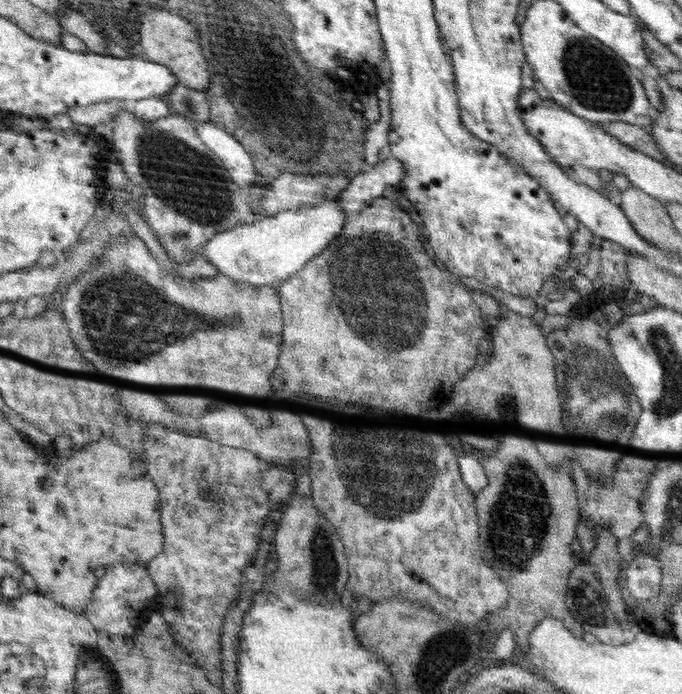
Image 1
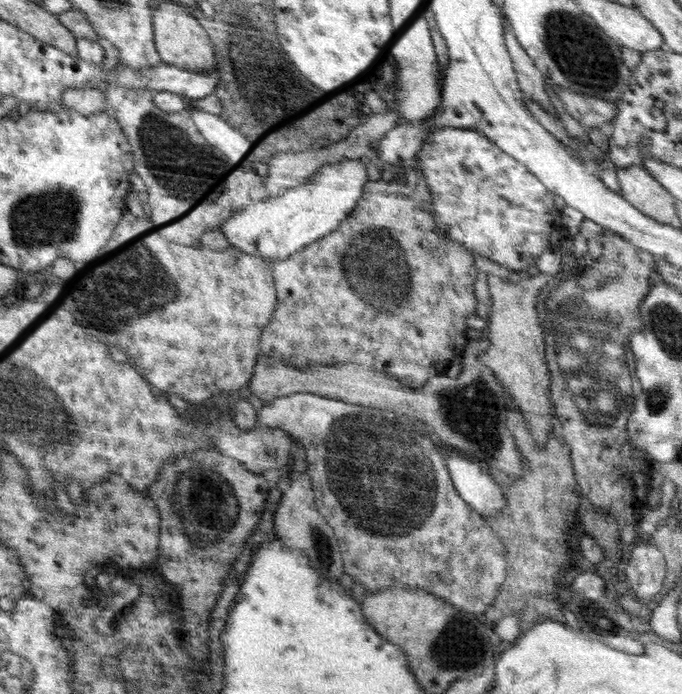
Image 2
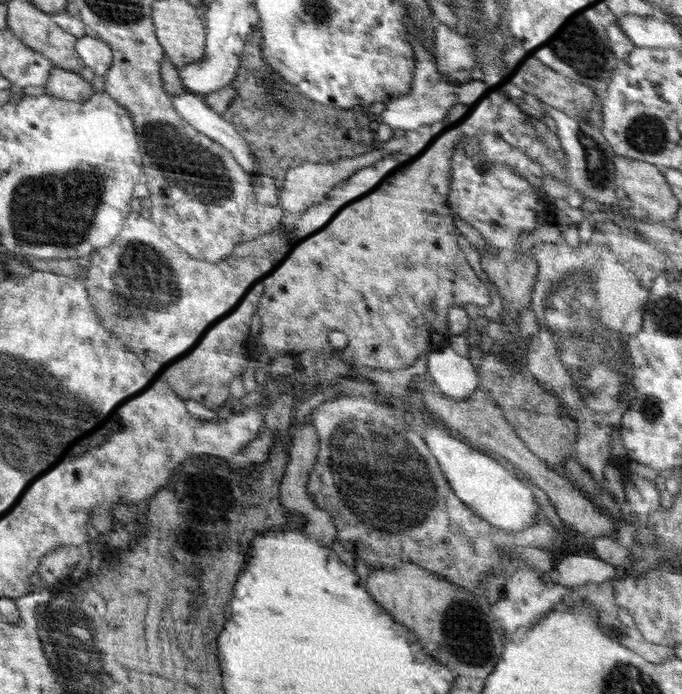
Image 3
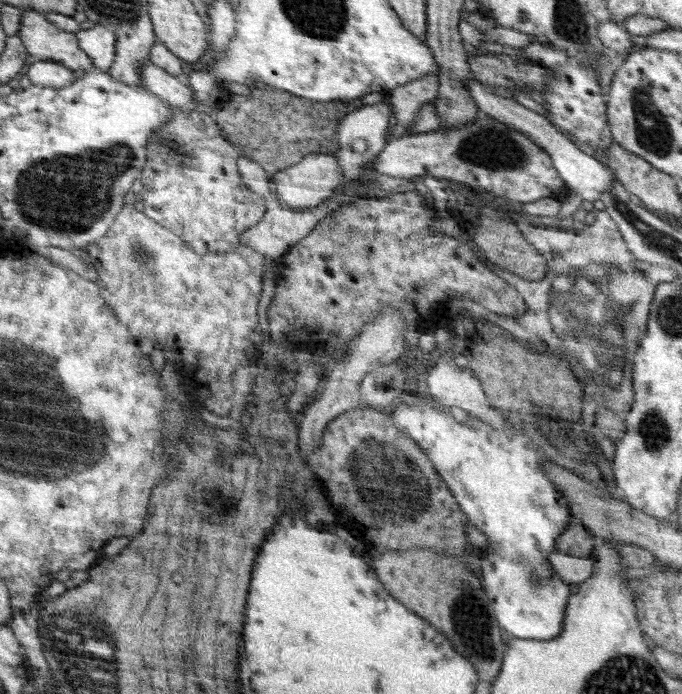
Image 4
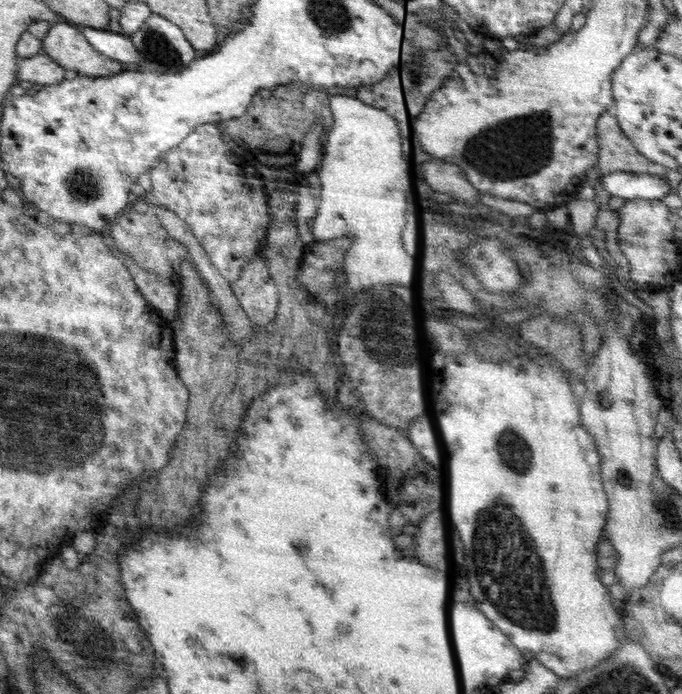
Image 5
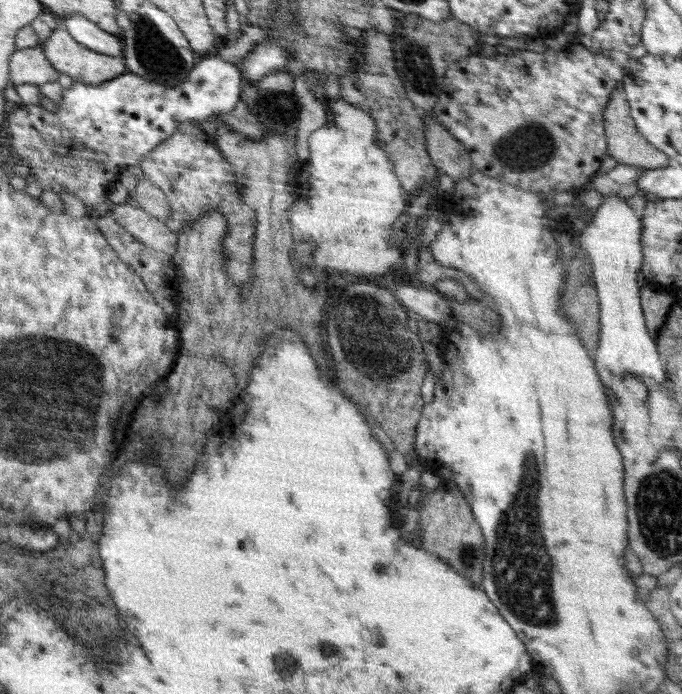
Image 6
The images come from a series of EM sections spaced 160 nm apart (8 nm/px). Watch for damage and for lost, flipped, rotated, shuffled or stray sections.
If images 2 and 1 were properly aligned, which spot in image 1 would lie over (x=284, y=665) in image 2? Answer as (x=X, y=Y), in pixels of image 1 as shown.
(x=288, y=661)

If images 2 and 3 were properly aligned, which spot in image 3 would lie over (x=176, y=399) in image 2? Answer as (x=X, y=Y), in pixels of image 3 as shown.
(x=174, y=397)

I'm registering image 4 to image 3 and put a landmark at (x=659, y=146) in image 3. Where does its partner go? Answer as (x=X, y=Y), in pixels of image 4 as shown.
(x=664, y=152)

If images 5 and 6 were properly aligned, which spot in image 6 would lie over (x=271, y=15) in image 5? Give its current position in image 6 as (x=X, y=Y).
(x=266, y=15)

